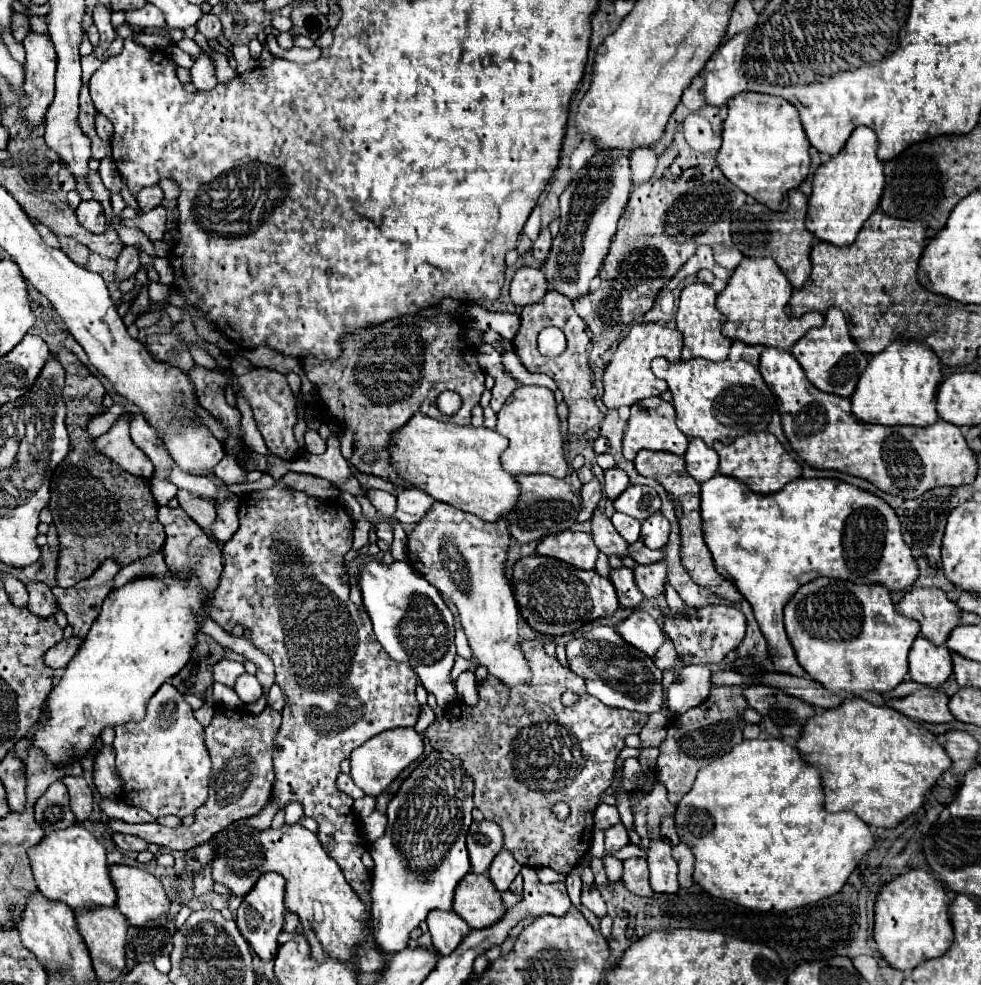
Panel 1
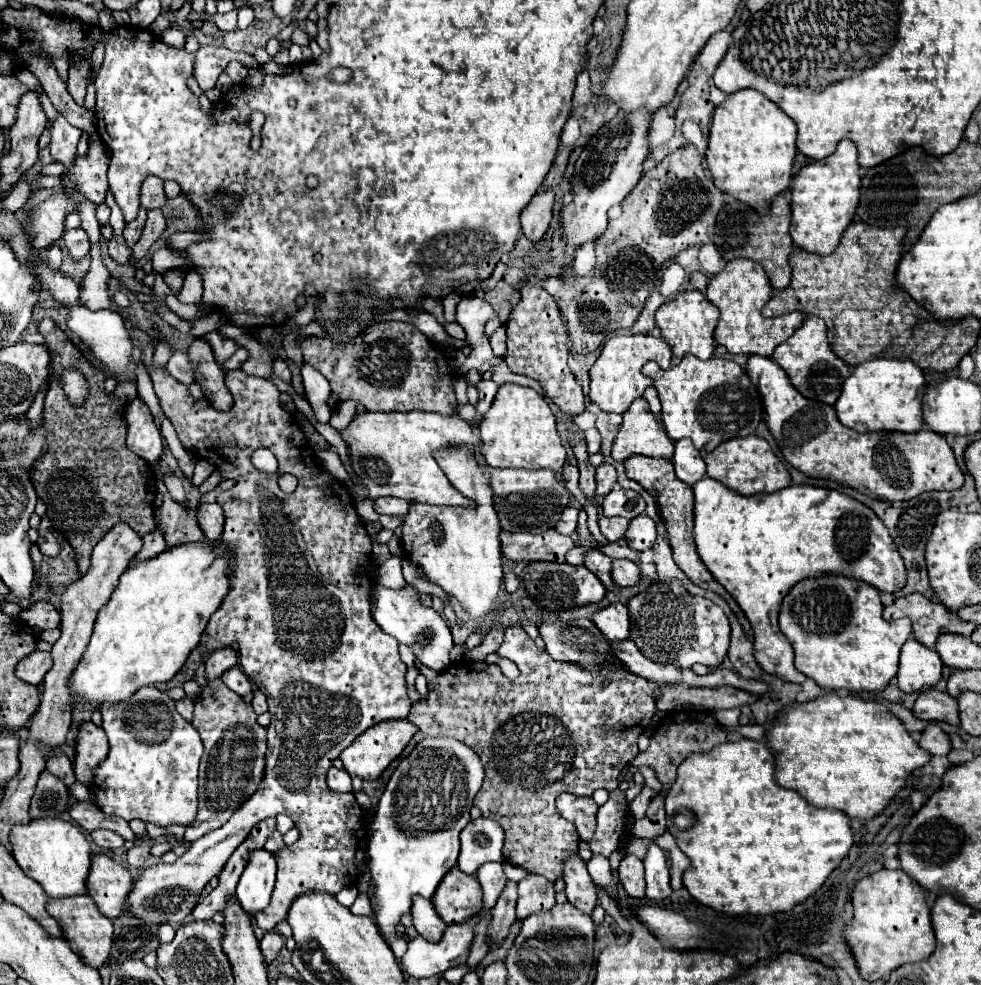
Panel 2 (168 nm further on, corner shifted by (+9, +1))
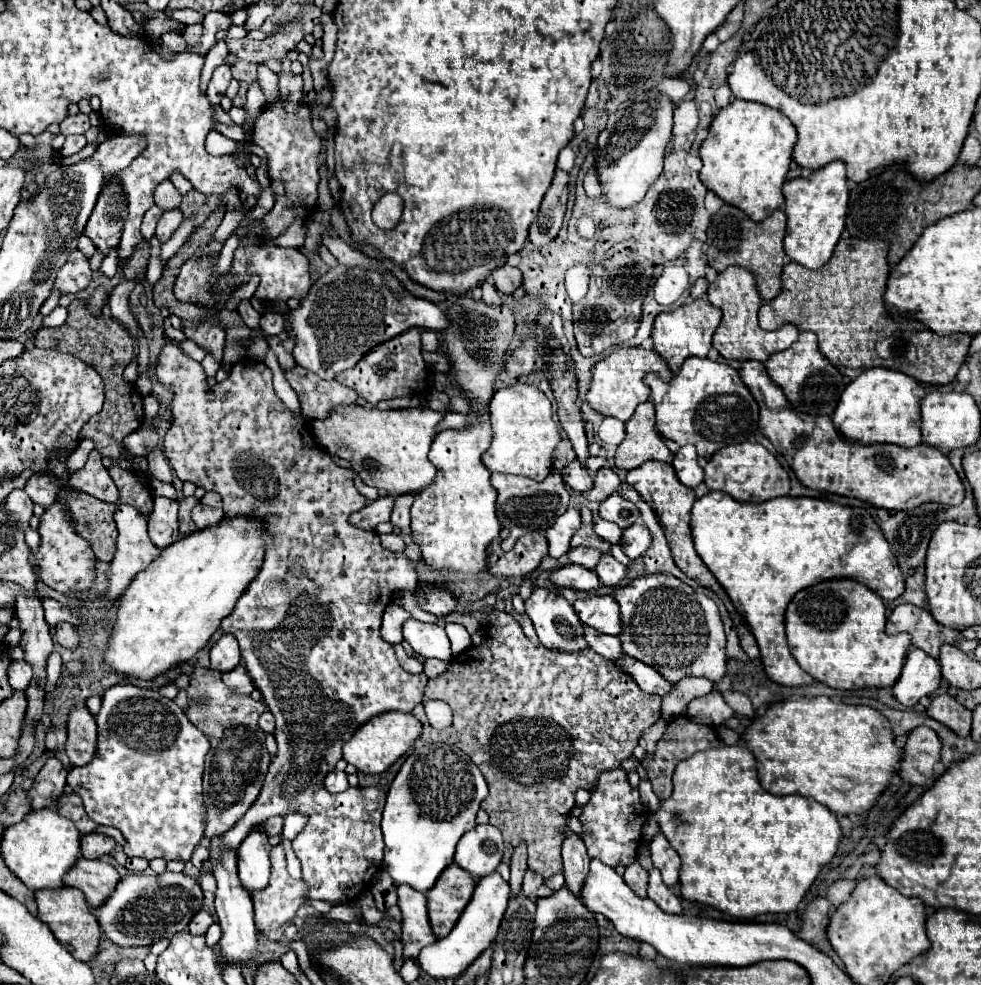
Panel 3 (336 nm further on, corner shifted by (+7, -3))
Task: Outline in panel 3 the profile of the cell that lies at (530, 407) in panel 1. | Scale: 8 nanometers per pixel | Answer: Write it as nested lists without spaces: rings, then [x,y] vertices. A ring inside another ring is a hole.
[[[520,382],[508,388],[500,388],[490,402],[490,414],[494,440],[482,456],[484,466],[490,472],[520,474],[542,482],[552,470],[552,452],[560,442],[560,432],[552,420],[552,408],[546,394],[536,386]]]

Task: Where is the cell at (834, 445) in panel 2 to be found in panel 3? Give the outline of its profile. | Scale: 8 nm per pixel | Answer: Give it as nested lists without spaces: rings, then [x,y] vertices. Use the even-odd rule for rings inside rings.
[[[744,360],[738,372],[754,400],[764,406],[764,410],[760,410],[762,434],[774,444],[776,452],[786,458],[804,486],[828,494],[858,498],[884,510],[910,510],[926,502],[954,506],[964,500],[964,486],[950,460],[940,450],[928,444],[918,444],[914,448],[898,448],[894,444],[854,444],[836,432],[830,416],[810,416],[790,408],[784,392],[768,380],[762,362]]]

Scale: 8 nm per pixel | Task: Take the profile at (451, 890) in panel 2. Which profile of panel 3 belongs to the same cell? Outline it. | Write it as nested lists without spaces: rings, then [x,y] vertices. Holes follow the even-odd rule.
[[[450,864],[438,878],[438,884],[430,892],[426,892],[430,926],[438,938],[450,934],[452,926],[458,922],[462,910],[472,898],[474,886],[474,876],[458,868],[458,864]]]

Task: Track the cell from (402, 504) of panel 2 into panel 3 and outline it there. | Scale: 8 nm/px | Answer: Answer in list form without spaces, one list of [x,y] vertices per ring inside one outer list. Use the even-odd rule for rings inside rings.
[[[382,496],[378,500],[374,500],[372,504],[364,506],[362,510],[354,512],[350,516],[350,524],[354,524],[356,528],[374,532],[380,522],[388,522],[390,520],[392,508],[394,508],[394,498],[392,496]]]

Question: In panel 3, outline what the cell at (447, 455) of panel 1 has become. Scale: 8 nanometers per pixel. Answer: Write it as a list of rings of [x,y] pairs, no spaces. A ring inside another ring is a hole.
[[[350,404],[334,406],[324,420],[314,420],[312,432],[326,452],[330,450],[332,456],[348,460],[364,484],[390,496],[398,496],[406,492],[420,492],[434,480],[436,468],[428,460],[428,450],[436,436],[436,424],[442,416],[442,412],[432,408],[380,410],[370,404]]]

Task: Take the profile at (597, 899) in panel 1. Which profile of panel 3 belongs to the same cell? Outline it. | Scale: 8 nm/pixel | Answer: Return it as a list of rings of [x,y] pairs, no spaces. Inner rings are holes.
[[[572,832],[570,836],[566,836],[566,840],[562,842],[562,858],[564,858],[566,886],[570,888],[572,894],[578,896],[584,878],[588,874],[588,862],[590,862],[586,854],[586,846],[578,834]]]

